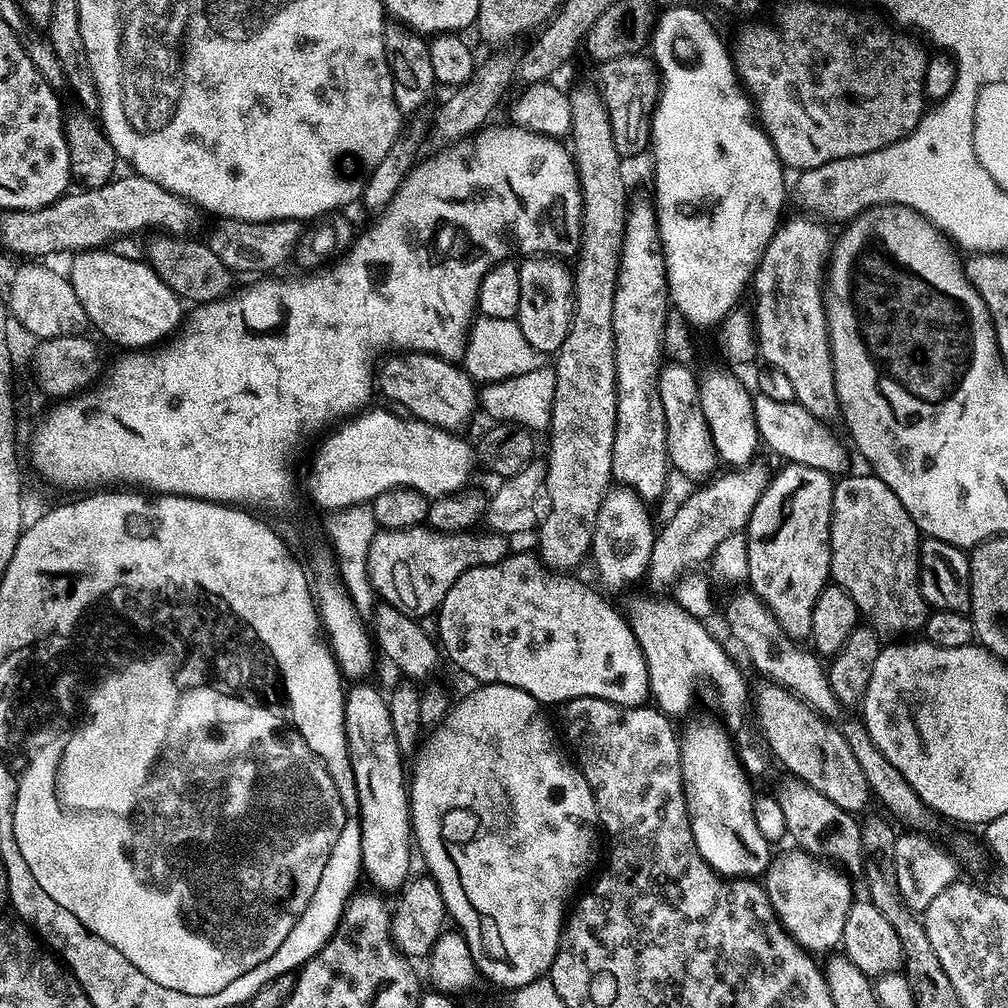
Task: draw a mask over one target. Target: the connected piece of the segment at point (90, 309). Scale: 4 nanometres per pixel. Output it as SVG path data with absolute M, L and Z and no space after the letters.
M108 250L77 252L71 257L72 269L66 272L72 282L78 302L88 315L88 323L104 336L109 336L124 350L139 350L155 346L182 323L182 301L158 278L153 267L143 259L131 260L128 256L115 256Z

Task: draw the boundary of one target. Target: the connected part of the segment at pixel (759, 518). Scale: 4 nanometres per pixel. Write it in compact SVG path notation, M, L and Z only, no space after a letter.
M785 463L780 473L773 475L768 488L751 508L746 520L748 538L748 579L747 583L757 599L772 612L780 629L789 640L799 642L800 639L812 635L812 611L816 599L824 591L830 580L828 566L830 562L828 550L828 531L832 529L832 494L834 480L820 470L808 468L805 464Z

